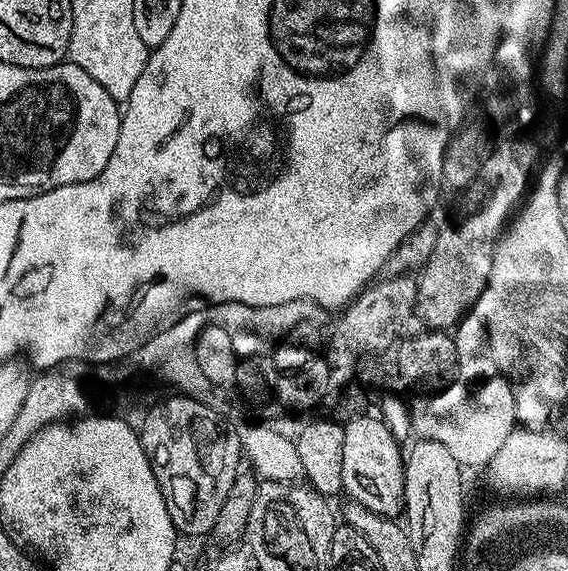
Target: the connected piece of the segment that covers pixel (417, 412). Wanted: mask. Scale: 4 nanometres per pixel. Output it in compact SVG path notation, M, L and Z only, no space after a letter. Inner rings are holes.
M502 376L488 377L478 383L451 383L432 392L435 393L432 397L412 400L409 405L412 434L425 441L443 444L460 467L486 467L501 443L505 443L517 427L515 390L512 382Z

